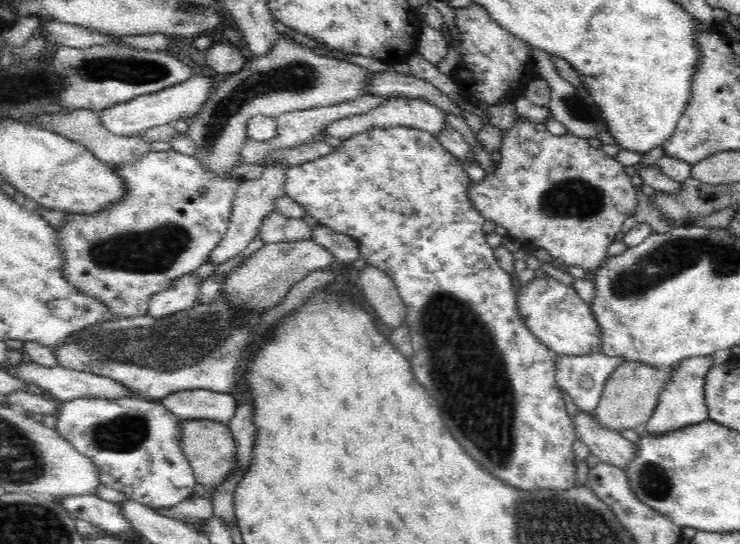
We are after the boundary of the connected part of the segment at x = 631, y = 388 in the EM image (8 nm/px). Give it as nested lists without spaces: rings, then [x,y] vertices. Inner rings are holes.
[[[624,360],[604,383],[593,417],[608,430],[620,432],[623,429],[641,429],[654,412],[659,394],[663,386],[673,377],[674,372],[674,367],[656,368],[642,362]]]

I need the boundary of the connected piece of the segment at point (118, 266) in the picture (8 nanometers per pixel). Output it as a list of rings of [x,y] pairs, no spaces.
[[[174,149],[167,151],[150,151],[142,158],[134,159],[132,162],[124,164],[110,164],[113,167],[114,174],[117,174],[125,184],[125,193],[123,197],[108,205],[105,209],[92,214],[74,214],[67,213],[68,222],[64,226],[57,228],[58,248],[64,254],[64,268],[62,274],[64,278],[74,286],[75,290],[79,290],[86,296],[101,300],[106,306],[107,311],[113,314],[116,319],[121,318],[136,318],[138,316],[148,315],[148,301],[153,294],[160,293],[162,290],[168,290],[174,280],[178,280],[181,276],[190,274],[194,270],[198,270],[202,264],[207,262],[210,252],[220,242],[223,234],[230,226],[230,215],[232,203],[235,199],[235,192],[240,184],[238,179],[234,179],[234,174],[213,174],[199,163],[193,156],[180,154]]]

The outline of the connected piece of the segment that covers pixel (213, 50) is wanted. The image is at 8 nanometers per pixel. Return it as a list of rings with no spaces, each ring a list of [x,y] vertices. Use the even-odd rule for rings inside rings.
[[[212,42],[212,46],[207,49],[206,58],[208,58],[208,66],[216,70],[216,76],[219,75],[219,78],[242,71],[249,61],[228,42]]]

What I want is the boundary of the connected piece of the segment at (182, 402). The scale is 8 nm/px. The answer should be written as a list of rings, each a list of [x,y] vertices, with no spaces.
[[[206,389],[173,392],[161,403],[182,421],[208,419],[224,425],[230,424],[238,406],[233,394]]]

